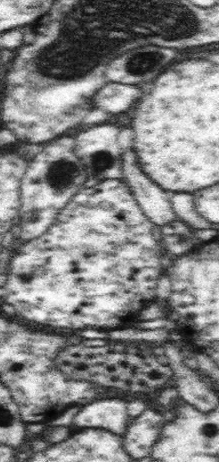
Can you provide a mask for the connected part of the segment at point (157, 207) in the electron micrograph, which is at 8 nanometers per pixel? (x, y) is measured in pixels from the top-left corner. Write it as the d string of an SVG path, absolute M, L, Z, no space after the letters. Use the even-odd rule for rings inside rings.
M133 148L128 149L128 151L122 155L122 169L124 176L126 176L125 182L130 192L142 208L145 216L154 225L161 226L162 224L177 219L168 198L170 193L159 189L155 183L152 183L150 179L139 170Z

